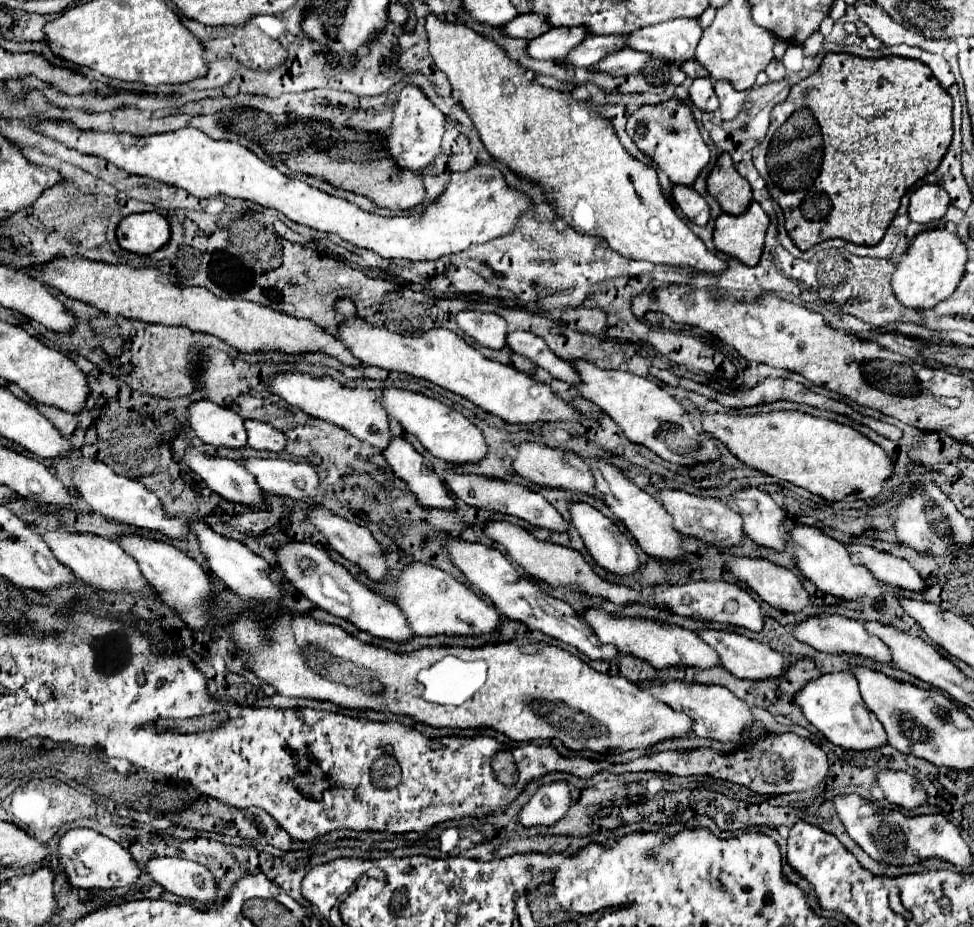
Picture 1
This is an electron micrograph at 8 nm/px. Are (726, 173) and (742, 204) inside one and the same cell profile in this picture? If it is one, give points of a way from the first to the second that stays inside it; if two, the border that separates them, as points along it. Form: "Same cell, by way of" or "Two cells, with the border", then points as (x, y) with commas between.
Same cell, by way of (734, 190)

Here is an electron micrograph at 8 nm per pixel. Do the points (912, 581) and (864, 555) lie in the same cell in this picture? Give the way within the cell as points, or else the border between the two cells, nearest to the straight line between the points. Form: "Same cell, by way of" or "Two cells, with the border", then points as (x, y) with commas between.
Same cell, by way of (888, 570)

